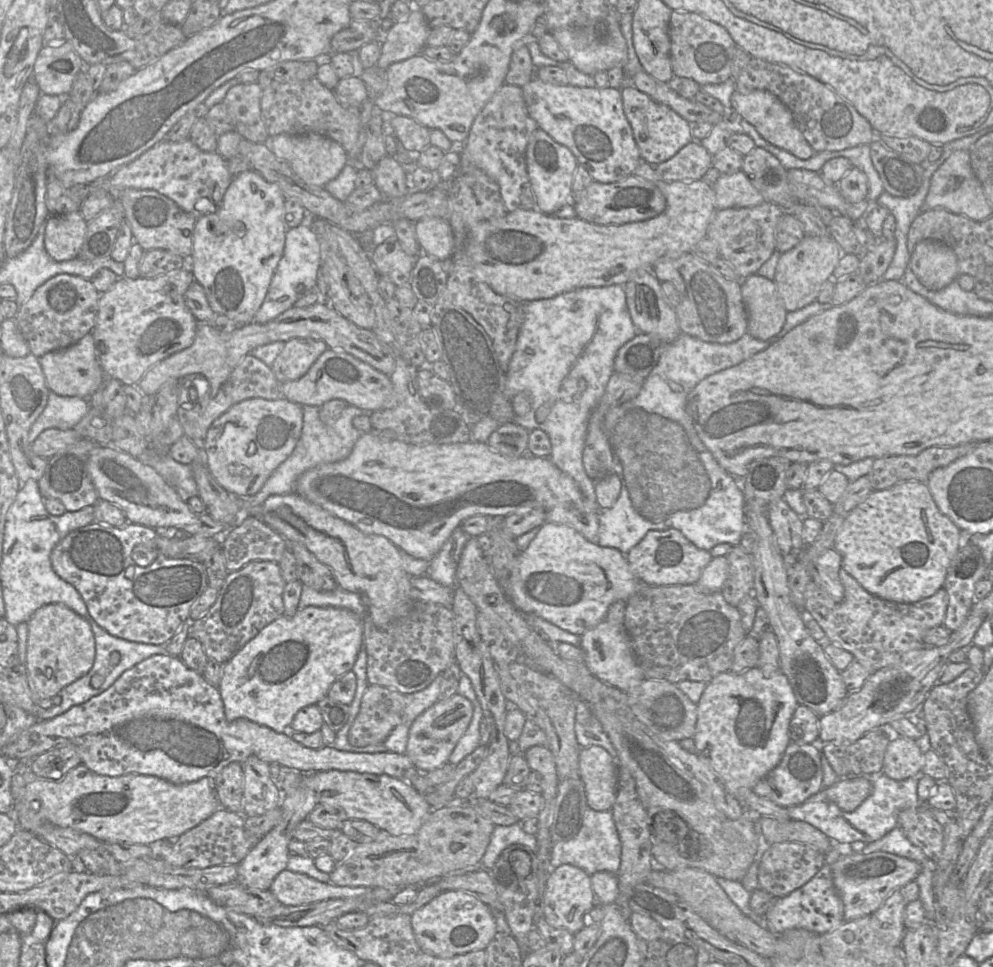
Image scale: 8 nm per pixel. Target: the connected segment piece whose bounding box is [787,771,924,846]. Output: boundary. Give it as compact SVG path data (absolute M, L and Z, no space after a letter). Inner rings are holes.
M882 771L865 775L848 775L843 778L863 776L872 784L872 791L861 805L852 812L841 810L828 799L826 791L822 790L807 799L804 803L787 807L790 819L804 821L823 832L834 843L847 846L853 841L872 843L891 831L898 825L898 814L907 808L916 808L924 803L917 793L918 776L903 780L889 778Z

